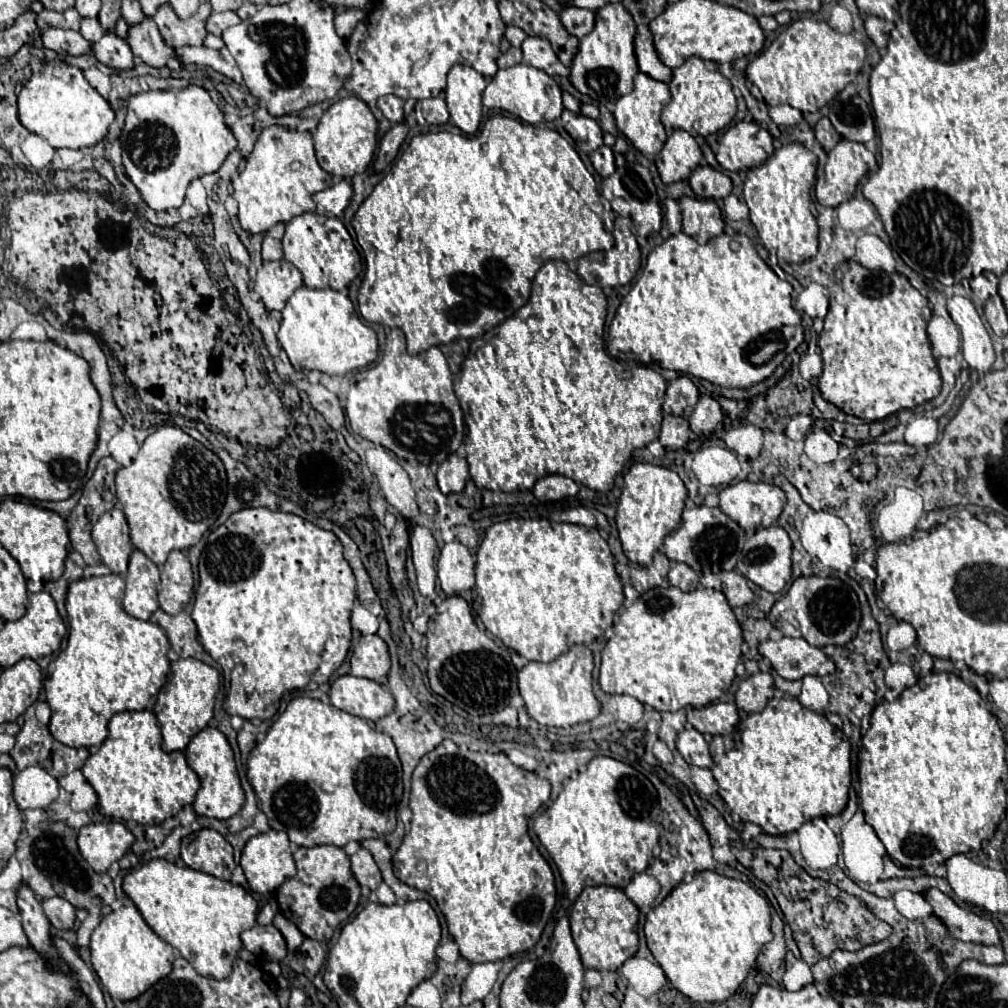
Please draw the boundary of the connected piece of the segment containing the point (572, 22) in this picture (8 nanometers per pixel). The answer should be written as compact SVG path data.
M564 8L560 12L560 22L572 36L582 38L594 28L594 12L584 8Z

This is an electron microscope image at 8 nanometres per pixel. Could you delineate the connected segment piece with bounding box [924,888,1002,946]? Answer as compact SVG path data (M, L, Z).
M928 888L924 896L934 906L934 914L948 926L954 938L986 946L1002 946L1000 934L992 920L960 908L950 896L942 894L938 888Z

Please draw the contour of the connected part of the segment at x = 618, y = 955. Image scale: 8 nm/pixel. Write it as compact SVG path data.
M586 886L582 894L576 898L572 912L570 912L570 928L574 942L578 946L580 958L584 968L594 968L594 970L618 970L630 956L636 954L638 950L638 908L628 900L624 890L612 888L612 886Z

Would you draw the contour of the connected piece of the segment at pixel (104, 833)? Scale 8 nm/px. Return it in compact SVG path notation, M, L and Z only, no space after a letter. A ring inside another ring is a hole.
M122 822L88 824L78 832L78 848L84 860L102 874L132 846L134 836Z

